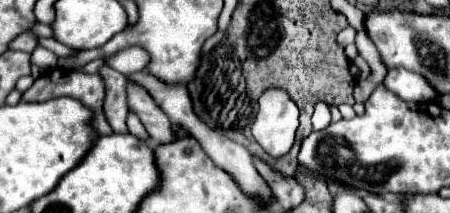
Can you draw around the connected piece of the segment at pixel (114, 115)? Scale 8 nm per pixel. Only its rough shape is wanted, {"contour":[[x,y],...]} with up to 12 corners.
{"contour":[[104,64],[104,116],[114,132],[126,128],[126,76]]}

